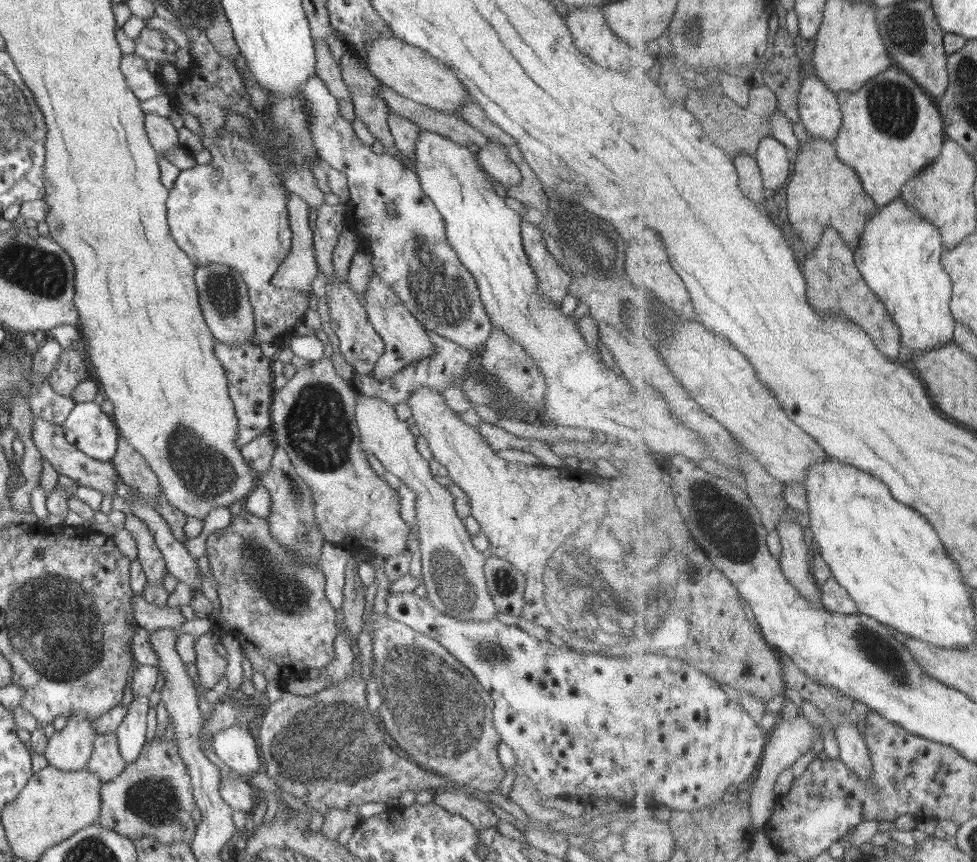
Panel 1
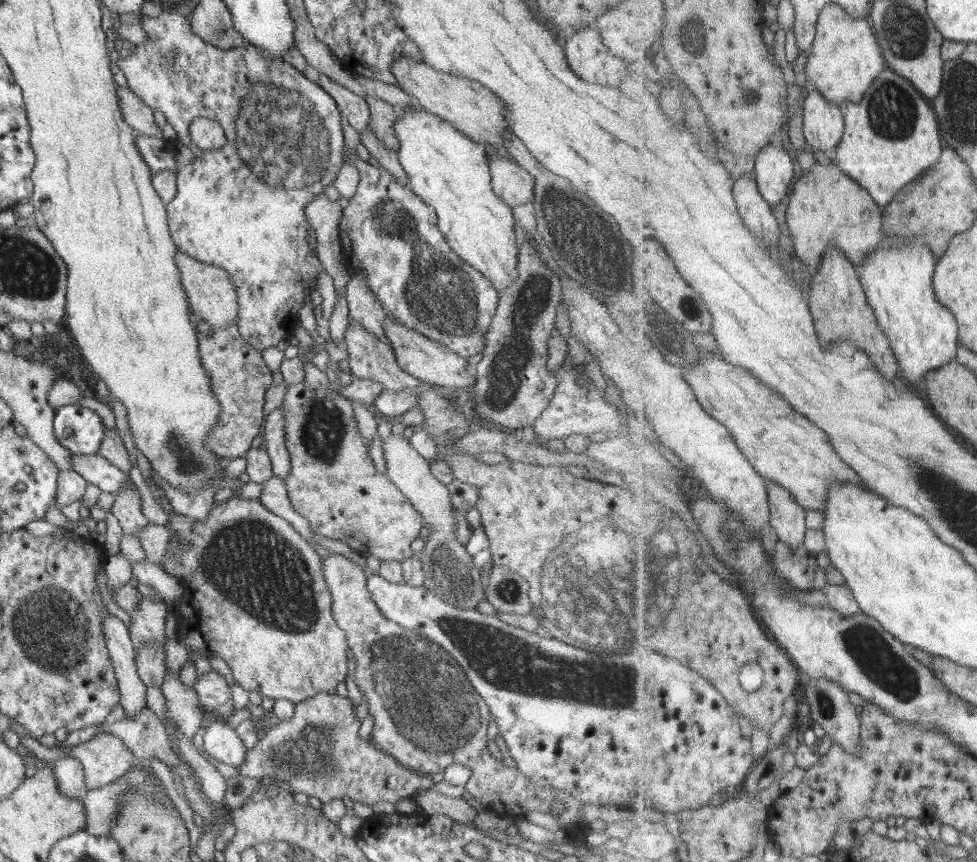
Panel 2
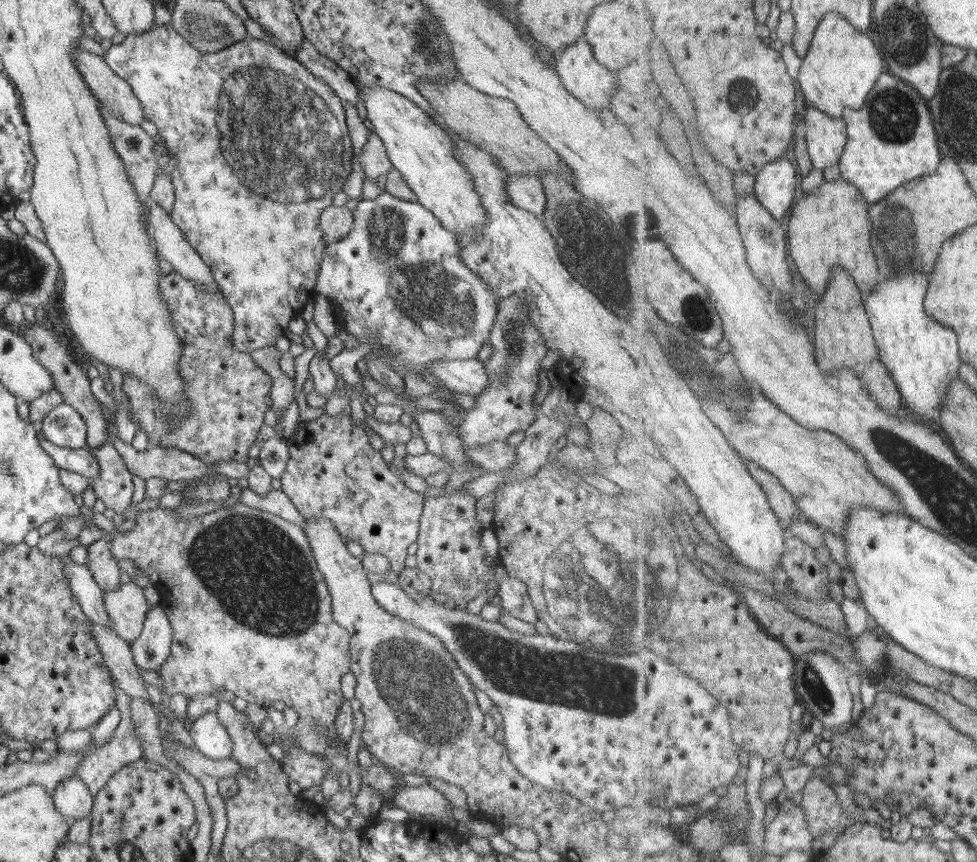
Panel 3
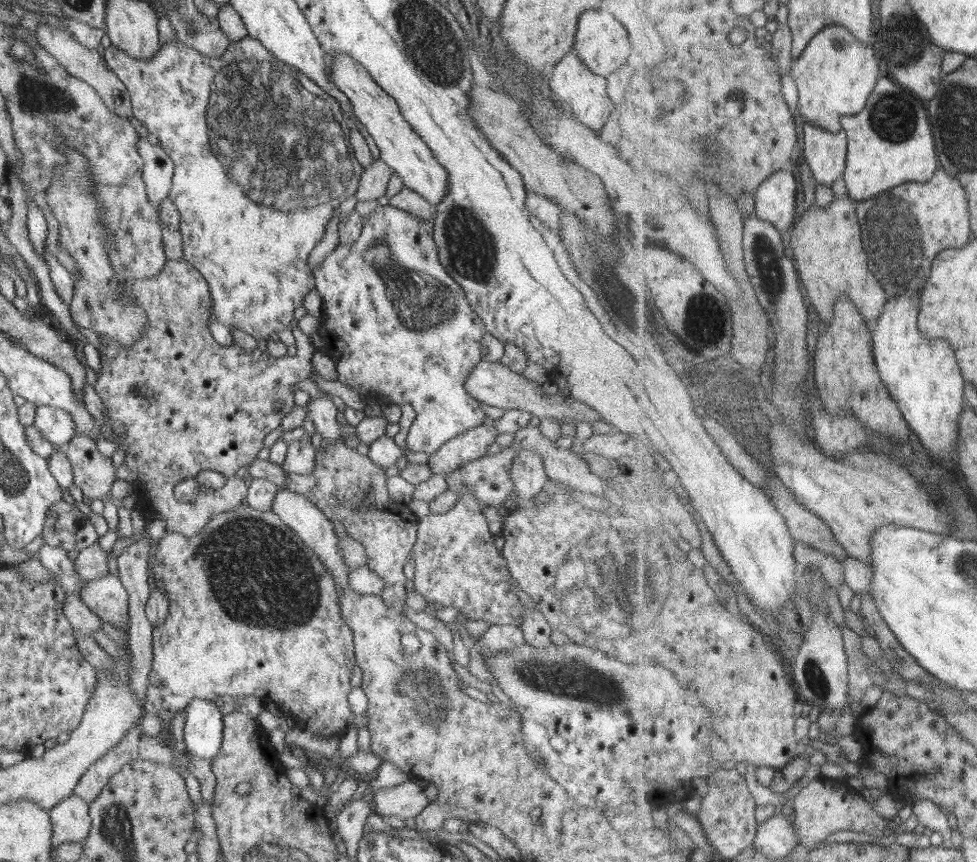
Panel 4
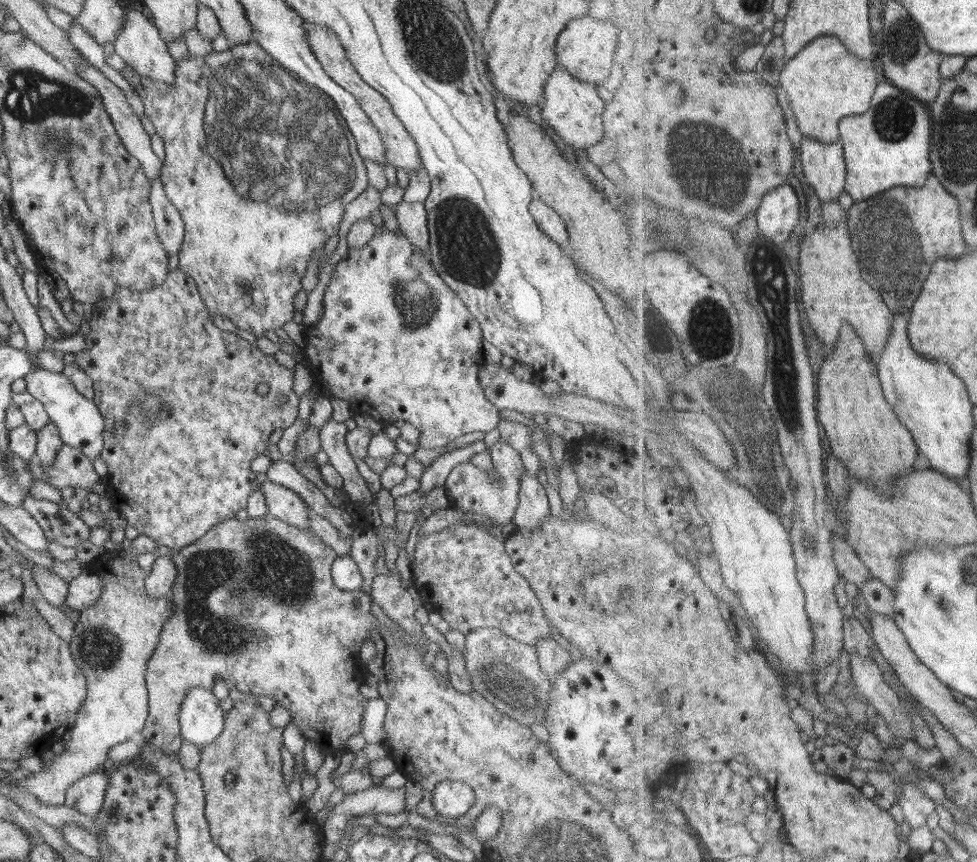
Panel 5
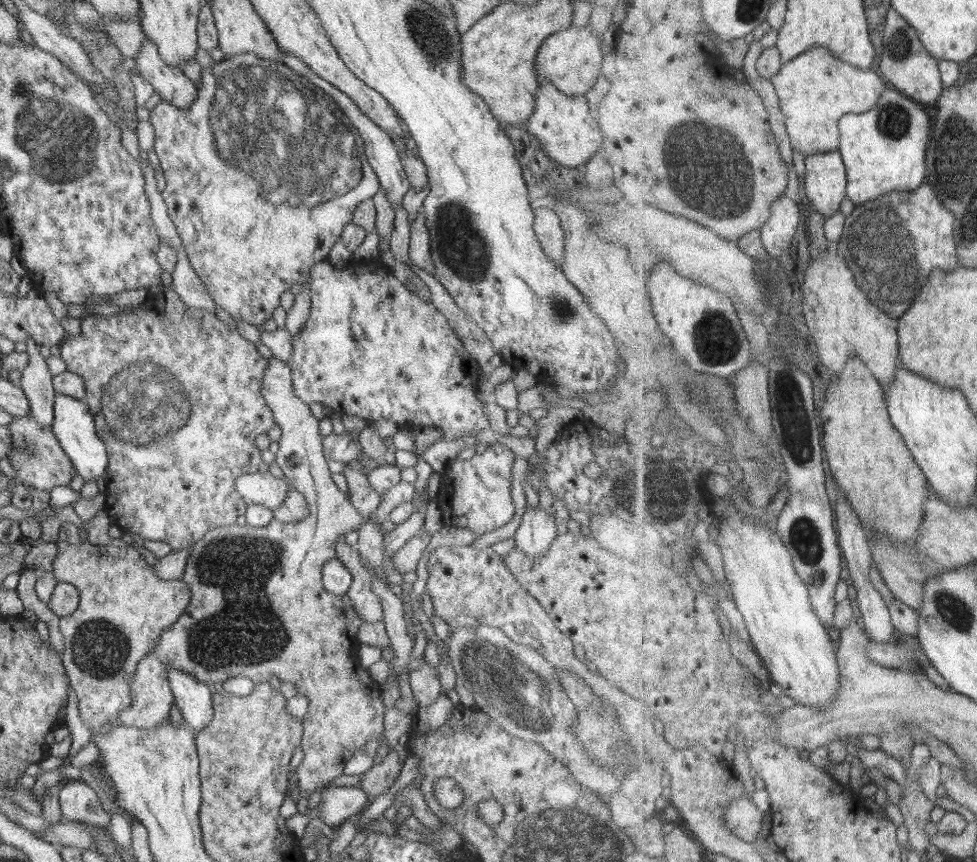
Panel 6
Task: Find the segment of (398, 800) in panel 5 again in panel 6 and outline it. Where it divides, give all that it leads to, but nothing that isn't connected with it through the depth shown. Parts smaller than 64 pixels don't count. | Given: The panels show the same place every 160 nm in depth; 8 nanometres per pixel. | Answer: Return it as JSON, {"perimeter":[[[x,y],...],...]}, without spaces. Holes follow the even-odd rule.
{"perimeter":[[[327,786],[322,791],[317,816],[326,826],[336,827],[345,821],[358,818],[369,804],[368,796],[364,794],[363,789]]]}

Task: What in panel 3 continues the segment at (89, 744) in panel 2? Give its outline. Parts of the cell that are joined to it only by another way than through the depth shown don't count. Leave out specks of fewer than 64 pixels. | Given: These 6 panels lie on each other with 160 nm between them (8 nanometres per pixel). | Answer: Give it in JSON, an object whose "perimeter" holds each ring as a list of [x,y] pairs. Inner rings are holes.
{"perimeter":[[[114,678],[113,683],[115,684],[115,691],[117,694],[115,706],[118,706],[121,712],[121,721],[119,722],[114,735],[109,738],[109,741],[105,745],[94,747],[89,753],[86,753],[83,756],[83,759],[78,763],[76,769],[77,775],[84,781],[84,784],[86,784],[86,788],[88,788],[89,794],[92,797],[95,797],[98,792],[106,786],[113,774],[116,774],[122,767],[129,765],[131,762],[136,762],[136,760],[143,756],[141,740],[139,740],[139,736],[135,734],[135,730],[133,730],[131,710],[129,709],[131,698],[120,686],[117,686],[117,680]]]}

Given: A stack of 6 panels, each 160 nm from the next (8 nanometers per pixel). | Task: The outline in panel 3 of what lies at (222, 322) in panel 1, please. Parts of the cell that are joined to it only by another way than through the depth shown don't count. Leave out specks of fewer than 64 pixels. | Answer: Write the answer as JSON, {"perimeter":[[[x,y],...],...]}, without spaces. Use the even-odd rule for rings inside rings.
{"perimeter":[[[151,200],[149,208],[149,224],[157,253],[170,262],[173,270],[186,280],[193,280],[203,290],[220,291],[210,267],[206,266],[201,256],[189,245],[169,213]]]}

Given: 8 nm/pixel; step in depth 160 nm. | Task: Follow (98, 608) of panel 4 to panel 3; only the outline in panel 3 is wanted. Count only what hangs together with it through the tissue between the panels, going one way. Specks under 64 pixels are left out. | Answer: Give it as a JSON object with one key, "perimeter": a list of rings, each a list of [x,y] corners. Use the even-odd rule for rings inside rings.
{"perimeter":[[[130,581],[121,584],[114,591],[103,593],[112,630],[131,644],[140,636],[148,611],[152,607],[144,598],[144,590]]]}

